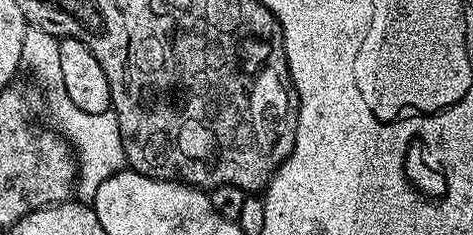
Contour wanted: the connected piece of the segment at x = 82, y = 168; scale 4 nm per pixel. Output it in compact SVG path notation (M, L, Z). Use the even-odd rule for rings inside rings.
M29 26L23 40L22 63L37 77L41 90L45 93L43 110L49 113L48 121L52 129L67 139L73 147L79 167L79 198L80 201L92 203L95 192L103 180L115 176L126 169L127 163L123 152L123 136L119 136L119 120L117 113L110 108L107 112L92 114L83 112L83 108L75 108L71 104L71 96L67 96L67 88L63 88L63 71L59 65L59 40L38 26Z

